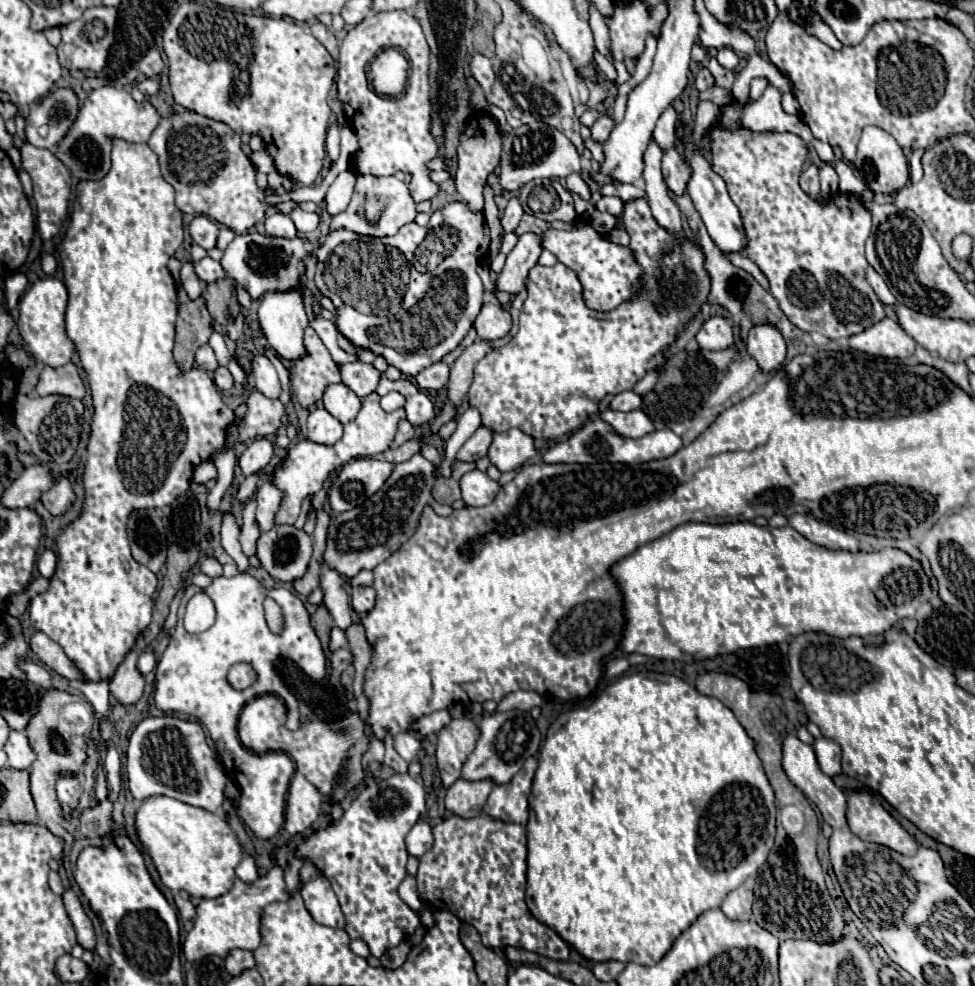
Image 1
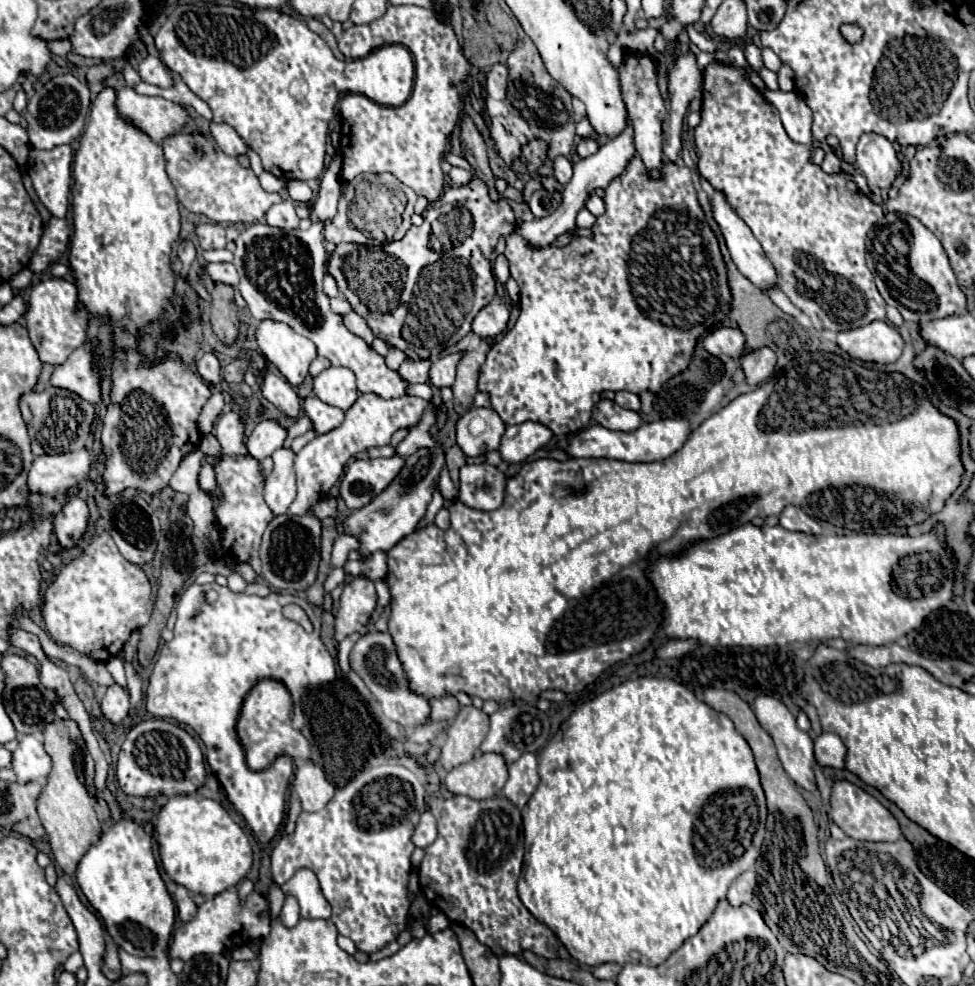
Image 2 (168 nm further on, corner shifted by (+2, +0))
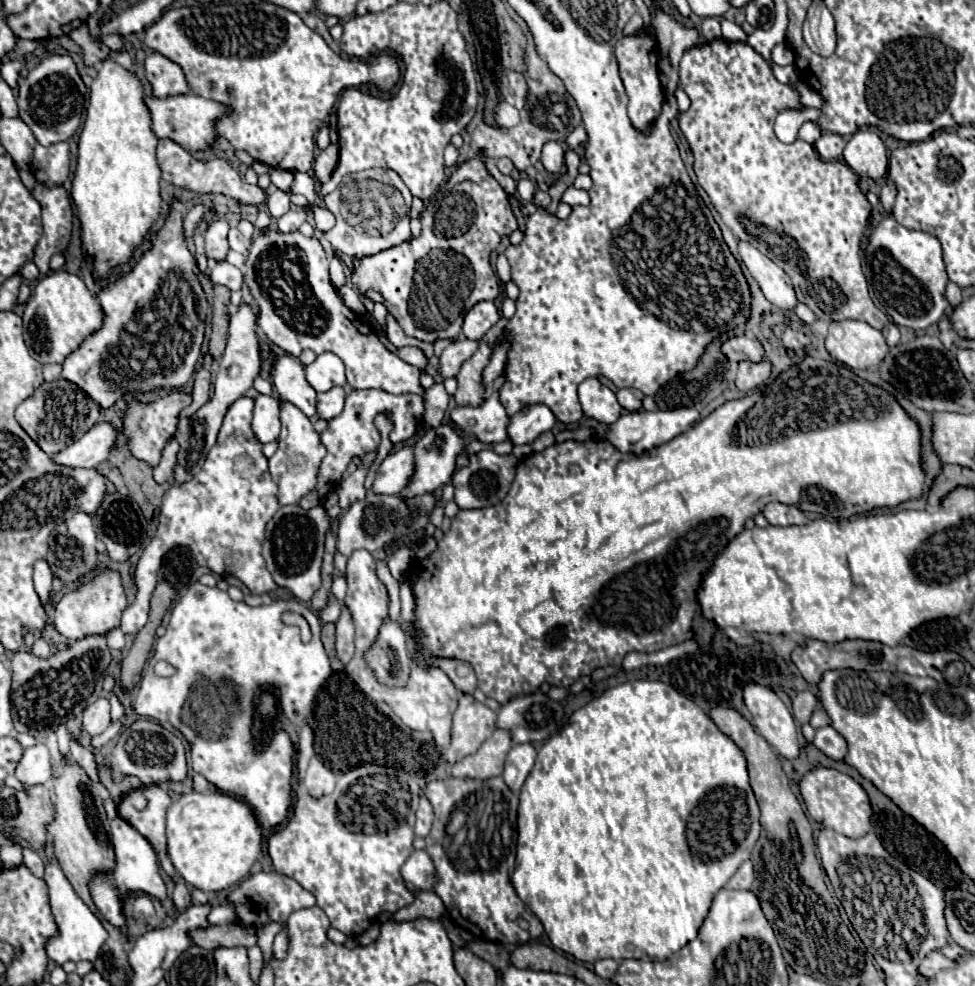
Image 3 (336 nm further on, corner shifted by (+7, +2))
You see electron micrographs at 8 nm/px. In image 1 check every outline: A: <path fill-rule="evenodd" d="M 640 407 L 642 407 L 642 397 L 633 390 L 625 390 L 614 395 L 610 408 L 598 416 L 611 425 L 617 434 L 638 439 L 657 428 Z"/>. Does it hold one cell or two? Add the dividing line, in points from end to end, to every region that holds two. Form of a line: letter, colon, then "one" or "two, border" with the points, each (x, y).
A: two, border (609, 408), (625, 412), (634, 408), (640, 408)

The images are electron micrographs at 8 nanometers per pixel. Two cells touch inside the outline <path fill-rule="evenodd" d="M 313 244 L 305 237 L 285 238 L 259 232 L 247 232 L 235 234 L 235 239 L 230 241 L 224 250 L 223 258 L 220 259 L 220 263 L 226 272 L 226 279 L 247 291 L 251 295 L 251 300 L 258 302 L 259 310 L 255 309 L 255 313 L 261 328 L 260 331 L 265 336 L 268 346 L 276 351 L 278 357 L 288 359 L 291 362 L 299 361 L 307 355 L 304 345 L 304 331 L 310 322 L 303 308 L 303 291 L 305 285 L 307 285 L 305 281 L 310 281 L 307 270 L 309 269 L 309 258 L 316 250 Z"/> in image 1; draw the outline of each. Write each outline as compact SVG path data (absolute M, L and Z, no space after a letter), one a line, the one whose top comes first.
M259 232L235 234L235 239L224 250L220 263L225 269L226 279L247 291L251 300L259 302L272 292L282 293L307 285L305 281L310 281L307 276L309 258L316 250L313 244L309 239L298 236L285 238Z
M305 286L282 293L272 292L263 296L257 303L259 310L255 309L260 331L265 336L268 346L276 351L281 359L291 362L299 361L307 355L304 345L304 331L309 326L309 318L303 308L303 291Z

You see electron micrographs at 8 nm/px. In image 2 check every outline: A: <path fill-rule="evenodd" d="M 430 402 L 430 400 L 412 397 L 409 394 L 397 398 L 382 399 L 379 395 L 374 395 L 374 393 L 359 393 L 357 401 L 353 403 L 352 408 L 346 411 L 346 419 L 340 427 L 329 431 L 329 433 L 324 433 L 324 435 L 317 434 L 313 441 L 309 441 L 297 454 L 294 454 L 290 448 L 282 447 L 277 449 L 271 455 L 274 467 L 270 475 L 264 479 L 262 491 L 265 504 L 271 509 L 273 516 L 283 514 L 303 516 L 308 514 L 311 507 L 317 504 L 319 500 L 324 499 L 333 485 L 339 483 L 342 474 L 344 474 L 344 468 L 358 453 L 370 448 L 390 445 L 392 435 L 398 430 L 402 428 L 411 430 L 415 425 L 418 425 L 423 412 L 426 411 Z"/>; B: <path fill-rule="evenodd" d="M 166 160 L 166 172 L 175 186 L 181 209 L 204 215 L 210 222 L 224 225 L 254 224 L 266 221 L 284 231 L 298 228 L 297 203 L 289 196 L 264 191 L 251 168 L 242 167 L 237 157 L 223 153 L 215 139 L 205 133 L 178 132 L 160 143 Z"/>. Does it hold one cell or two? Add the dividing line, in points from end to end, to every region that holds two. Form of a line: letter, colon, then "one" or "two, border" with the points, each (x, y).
A: two, border (295, 454), (293, 470), (296, 493), (288, 506), (288, 513)
B: two, border (284, 195), (279, 202), (273, 204), (266, 211), (263, 217), (264, 220)

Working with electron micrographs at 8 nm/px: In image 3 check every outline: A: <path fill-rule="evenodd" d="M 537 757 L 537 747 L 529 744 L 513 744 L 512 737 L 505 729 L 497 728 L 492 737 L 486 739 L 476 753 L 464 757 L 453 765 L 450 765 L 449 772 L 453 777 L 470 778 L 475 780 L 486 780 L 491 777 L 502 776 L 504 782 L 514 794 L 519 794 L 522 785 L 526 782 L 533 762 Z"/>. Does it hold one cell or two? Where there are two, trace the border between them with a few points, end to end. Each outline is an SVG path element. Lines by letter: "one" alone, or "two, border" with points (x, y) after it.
A: two, border (513, 744), (507, 752), (502, 775)

